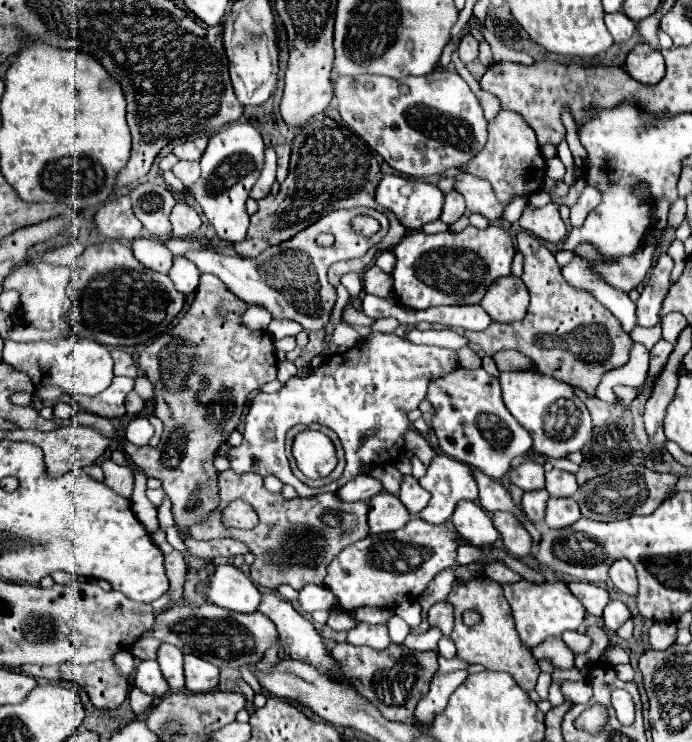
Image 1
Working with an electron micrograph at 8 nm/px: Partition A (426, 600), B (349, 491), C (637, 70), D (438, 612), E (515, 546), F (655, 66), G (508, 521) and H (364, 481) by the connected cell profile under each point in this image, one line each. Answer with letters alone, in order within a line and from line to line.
A
B H
C F
D
E G

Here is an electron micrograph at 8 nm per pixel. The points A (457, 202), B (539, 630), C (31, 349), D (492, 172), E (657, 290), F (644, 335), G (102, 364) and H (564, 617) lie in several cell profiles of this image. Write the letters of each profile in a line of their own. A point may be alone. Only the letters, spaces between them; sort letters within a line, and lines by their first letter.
A
B H
C G
D
E
F

